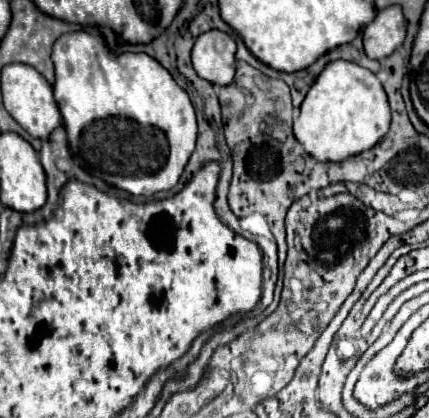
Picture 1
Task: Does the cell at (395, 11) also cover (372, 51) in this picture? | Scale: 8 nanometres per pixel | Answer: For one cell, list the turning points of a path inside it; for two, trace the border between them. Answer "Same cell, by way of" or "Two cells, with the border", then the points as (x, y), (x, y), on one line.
Same cell, by way of (380, 29)

